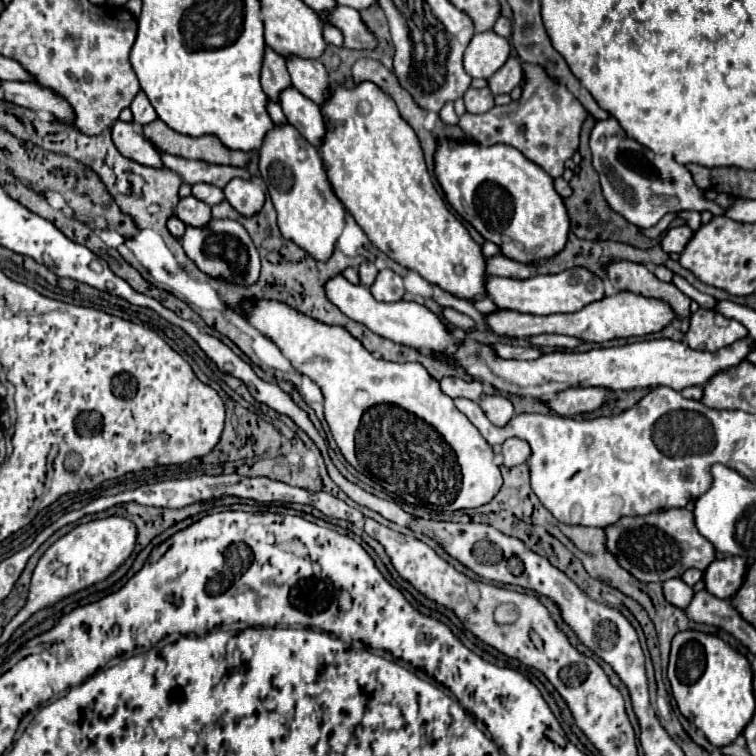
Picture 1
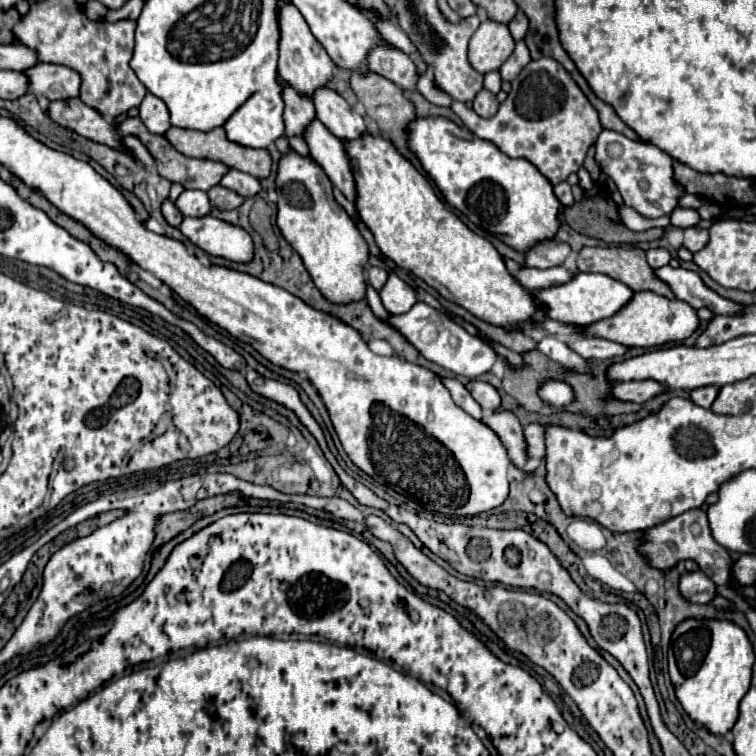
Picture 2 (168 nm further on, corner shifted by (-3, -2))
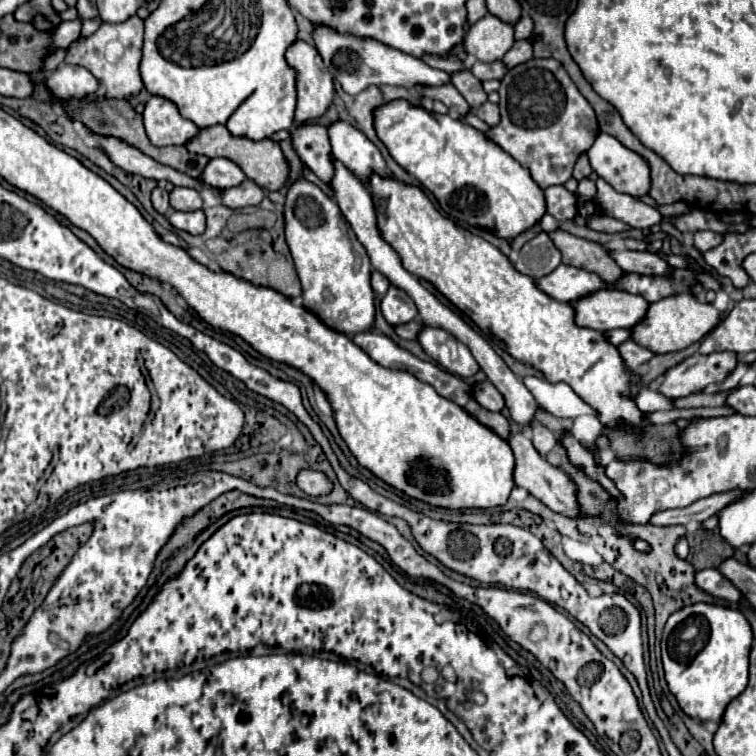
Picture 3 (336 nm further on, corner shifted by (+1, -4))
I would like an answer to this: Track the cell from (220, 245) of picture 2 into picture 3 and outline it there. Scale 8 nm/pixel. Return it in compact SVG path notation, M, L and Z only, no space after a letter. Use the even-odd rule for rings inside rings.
M197 209L197 211L175 211L169 217L169 223L175 229L183 229L191 235L199 235L205 231L205 213L201 209Z

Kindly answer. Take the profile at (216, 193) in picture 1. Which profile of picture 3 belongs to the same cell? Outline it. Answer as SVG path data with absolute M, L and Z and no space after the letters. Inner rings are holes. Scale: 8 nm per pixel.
M245 179L241 185L233 187L233 189L225 189L219 193L223 205L227 207L245 207L245 205L259 205L265 197L265 189L261 189L255 181Z

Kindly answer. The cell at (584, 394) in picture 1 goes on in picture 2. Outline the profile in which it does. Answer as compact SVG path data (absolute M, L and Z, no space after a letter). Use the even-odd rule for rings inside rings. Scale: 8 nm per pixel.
M627 381L627 383L615 383L611 387L609 397L617 401L633 401L633 403L645 403L647 399L655 397L657 393L663 393L665 387L657 381Z

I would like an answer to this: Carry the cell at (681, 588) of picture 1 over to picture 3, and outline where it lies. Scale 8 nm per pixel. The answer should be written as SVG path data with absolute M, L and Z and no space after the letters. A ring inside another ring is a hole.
M719 569L699 571L697 573L697 585L701 589L705 589L707 593L711 593L713 597L721 597L727 601L741 601L743 599L741 591L737 591L737 587L733 587L733 583L729 583L729 579L725 579Z

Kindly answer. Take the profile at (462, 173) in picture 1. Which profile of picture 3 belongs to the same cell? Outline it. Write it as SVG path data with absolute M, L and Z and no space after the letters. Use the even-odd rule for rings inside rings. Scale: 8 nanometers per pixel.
M395 99L383 103L373 111L373 127L377 137L387 147L389 155L409 173L413 175L425 189L433 193L439 201L439 207L447 217L461 225L475 225L493 231L497 237L513 239L519 233L533 227L545 215L545 197L543 189L533 181L529 169L521 167L509 153L505 153L497 143L489 141L485 133L477 131L469 123L461 119L453 119L449 115L439 115L427 111L419 105L411 105L405 99Z

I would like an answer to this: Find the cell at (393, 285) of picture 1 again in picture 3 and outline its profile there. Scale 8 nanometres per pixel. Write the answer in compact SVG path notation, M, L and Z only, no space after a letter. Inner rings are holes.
M389 287L381 299L381 313L389 325L403 325L417 317L417 307L413 299L409 299L401 289Z

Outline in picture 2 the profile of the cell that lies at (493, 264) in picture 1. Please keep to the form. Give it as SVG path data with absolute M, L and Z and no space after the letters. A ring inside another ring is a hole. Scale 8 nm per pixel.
M563 265L559 267L551 267L551 269L525 269L521 267L515 275L517 283L529 291L537 291L543 287L553 287L553 285L561 285L567 283L573 273L569 273Z

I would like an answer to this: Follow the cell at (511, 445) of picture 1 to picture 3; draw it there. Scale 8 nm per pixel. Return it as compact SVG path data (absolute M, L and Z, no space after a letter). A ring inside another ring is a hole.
M533 423L533 445L541 455L547 455L557 445L557 439L545 425Z

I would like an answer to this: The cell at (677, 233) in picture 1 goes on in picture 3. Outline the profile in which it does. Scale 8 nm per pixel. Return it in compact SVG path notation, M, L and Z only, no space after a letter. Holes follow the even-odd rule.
M697 231L695 233L695 247L701 253L717 247L719 243L723 243L723 235L719 235L719 233L713 233L713 231Z

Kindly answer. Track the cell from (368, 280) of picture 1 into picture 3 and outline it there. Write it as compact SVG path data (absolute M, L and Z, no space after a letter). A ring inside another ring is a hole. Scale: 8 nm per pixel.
M373 271L371 273L371 287L373 287L373 291L381 297L381 295L385 295L385 291L389 289L389 279L385 277L385 275L381 275L379 271Z

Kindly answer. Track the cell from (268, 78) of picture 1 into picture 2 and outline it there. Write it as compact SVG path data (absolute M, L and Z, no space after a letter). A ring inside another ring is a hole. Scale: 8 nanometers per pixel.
M277 77L277 81L283 87L281 95L285 101L285 113L283 113L285 133L301 135L303 129L307 127L307 123L315 117L315 107L309 97L301 97L301 93L297 93L297 89L293 89L291 85L285 85L285 81L281 81L281 77Z

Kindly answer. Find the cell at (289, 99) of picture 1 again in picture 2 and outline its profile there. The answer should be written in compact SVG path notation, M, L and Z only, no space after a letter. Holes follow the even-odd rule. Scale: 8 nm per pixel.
M315 117L303 131L303 139L309 145L311 157L323 167L331 183L349 199L355 201L355 181L351 175L349 159L343 151L343 143L329 133L329 129Z

